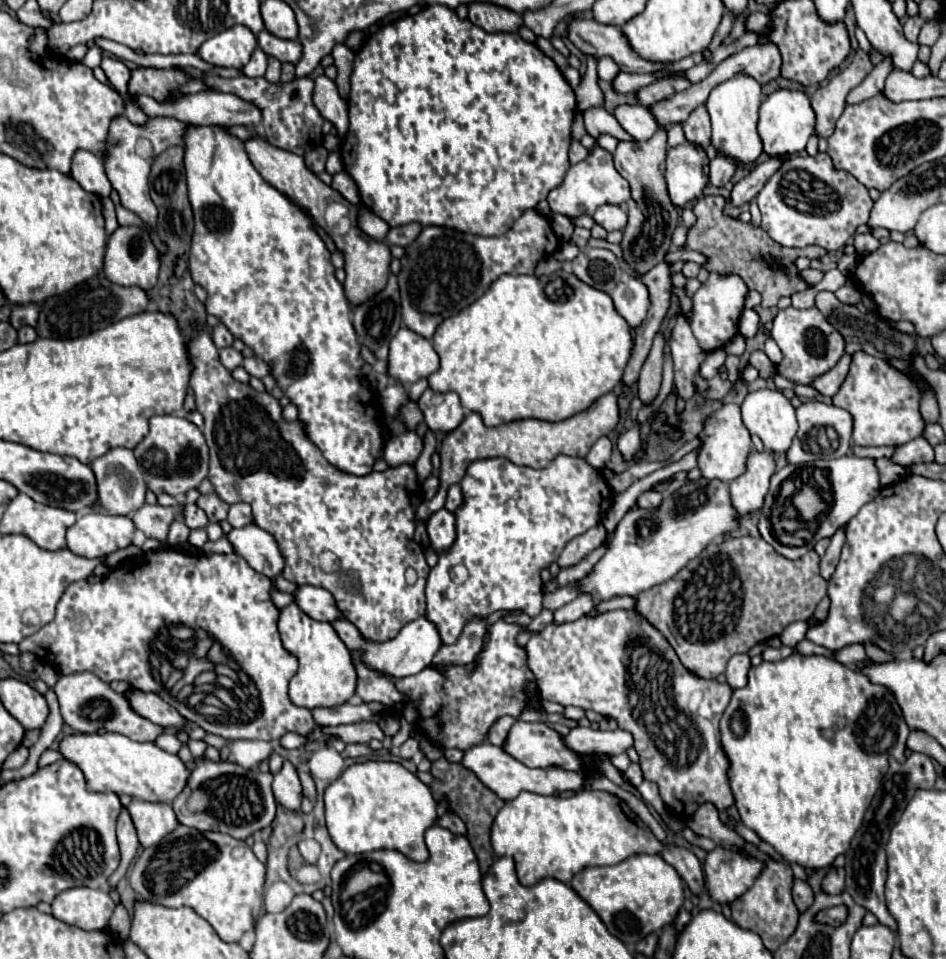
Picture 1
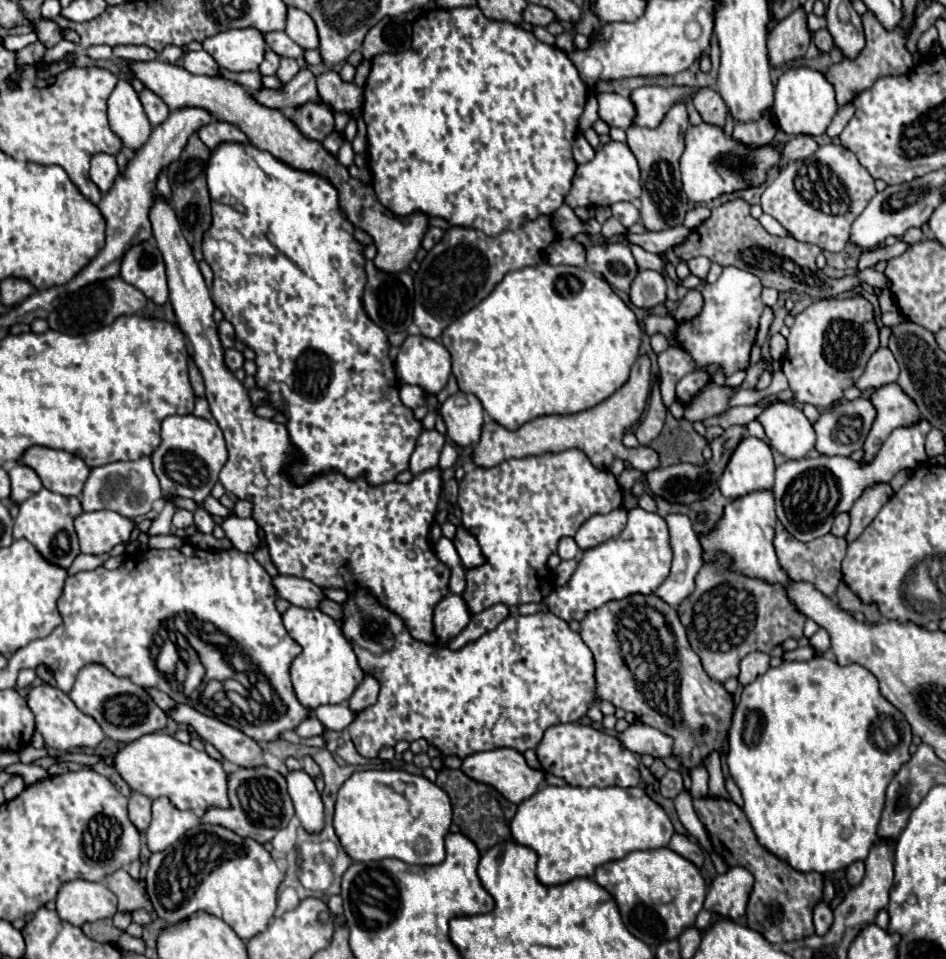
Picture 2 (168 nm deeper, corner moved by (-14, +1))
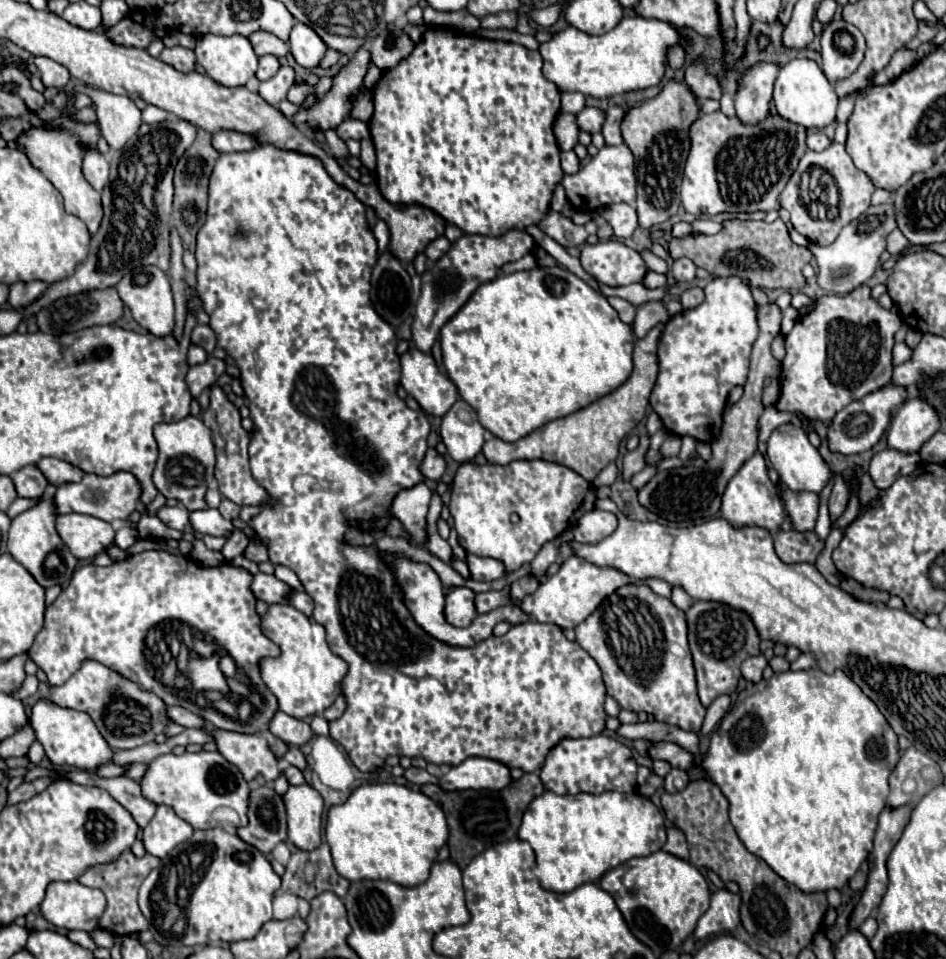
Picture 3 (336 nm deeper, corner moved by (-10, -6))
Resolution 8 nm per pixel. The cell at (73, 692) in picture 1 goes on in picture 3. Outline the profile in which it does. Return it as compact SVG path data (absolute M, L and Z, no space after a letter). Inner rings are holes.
M84 660L84 664L62 686L50 686L48 698L62 708L86 712L114 750L132 750L152 742L154 736L164 732L166 724L170 722L164 700L94 660Z

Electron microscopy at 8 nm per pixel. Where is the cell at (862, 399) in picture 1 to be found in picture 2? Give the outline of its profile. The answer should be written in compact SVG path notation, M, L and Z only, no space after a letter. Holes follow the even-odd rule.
M896 383L882 385L880 389L872 391L870 401L876 409L876 421L864 443L864 461L870 461L878 453L880 445L888 439L888 433L892 433L892 429L916 425L916 421L922 419L916 403Z

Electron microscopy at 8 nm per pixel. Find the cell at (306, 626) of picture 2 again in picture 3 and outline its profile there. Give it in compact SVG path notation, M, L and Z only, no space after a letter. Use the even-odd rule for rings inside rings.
M270 604L268 612L260 616L260 620L264 636L280 646L278 658L260 660L260 676L266 688L276 696L278 710L298 720L322 714L340 694L338 682L342 682L348 672L346 662L330 652L324 626L312 624L306 614L288 604Z

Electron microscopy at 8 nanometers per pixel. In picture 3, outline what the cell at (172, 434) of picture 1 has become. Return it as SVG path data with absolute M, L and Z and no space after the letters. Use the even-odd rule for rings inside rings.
M186 416L178 422L162 422L154 426L154 436L158 442L158 462L154 468L154 484L166 498L180 500L188 510L208 508L204 502L204 492L214 484L214 442L210 428L196 416Z

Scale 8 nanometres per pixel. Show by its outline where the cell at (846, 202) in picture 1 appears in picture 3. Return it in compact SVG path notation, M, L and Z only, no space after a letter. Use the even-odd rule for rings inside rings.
M832 142L832 146L826 148L824 152L808 150L802 156L798 168L794 170L784 192L780 194L780 204L792 214L792 226L800 234L804 234L818 246L826 246L834 242L834 238L846 224L850 224L854 218L858 218L862 212L868 210L870 196L874 190L876 186L864 172L860 172L854 166L846 148L842 144ZM798 176L812 176L808 192L798 190Z

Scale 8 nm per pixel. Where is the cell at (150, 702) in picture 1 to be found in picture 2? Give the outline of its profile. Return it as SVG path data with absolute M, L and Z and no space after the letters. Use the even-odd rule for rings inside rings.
M178 705L178 707L170 709L168 715L176 723L190 725L204 741L212 743L224 755L224 759L228 759L230 763L234 763L238 767L264 765L258 743L252 741L250 737L246 737L242 731L238 731L214 717L202 715L196 709L192 709L190 705Z

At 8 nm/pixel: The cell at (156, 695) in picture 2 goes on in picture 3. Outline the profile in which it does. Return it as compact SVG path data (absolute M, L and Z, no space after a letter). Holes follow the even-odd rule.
M170 706L168 708L168 716L172 722L184 726L184 728L204 728L208 726L208 722L204 718L200 718L198 714L182 708L182 706Z

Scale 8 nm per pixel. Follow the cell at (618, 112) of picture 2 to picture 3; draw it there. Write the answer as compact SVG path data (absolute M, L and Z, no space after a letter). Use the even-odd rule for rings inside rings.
M584 108L582 112L576 114L576 126L578 130L586 130L590 134L600 132L604 122L604 112L598 108Z

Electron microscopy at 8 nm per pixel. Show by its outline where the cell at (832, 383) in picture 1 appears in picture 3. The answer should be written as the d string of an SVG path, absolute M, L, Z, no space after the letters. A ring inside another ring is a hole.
M898 342L896 346L894 346L894 364L902 364L902 362L906 362L908 358L910 358L910 354L912 354L912 350L908 348L908 344L906 342Z

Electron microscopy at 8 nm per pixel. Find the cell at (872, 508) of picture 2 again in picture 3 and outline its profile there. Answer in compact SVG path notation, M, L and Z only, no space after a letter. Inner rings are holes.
M884 448L876 452L870 460L870 476L878 488L888 488L896 478L912 474L920 464L920 454L896 452L894 448Z

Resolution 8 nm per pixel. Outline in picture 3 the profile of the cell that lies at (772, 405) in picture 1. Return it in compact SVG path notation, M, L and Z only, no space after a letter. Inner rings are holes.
M794 424L778 426L768 440L768 458L774 470L778 472L780 482L794 492L808 490L808 492L820 494L832 476L830 466L824 462L820 452L808 442L808 434L802 426L794 426Z

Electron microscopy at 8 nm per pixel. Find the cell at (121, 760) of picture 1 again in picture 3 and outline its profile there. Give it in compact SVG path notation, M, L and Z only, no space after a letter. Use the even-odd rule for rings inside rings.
M186 750L180 756L164 754L154 758L148 764L146 776L142 778L142 792L154 804L172 806L174 812L182 820L192 824L192 828L196 830L208 830L208 828L230 830L232 822L226 822L228 808L238 814L242 826L248 824L250 786L244 780L242 772L234 764L230 764L220 752L206 752L206 750L188 752Z

